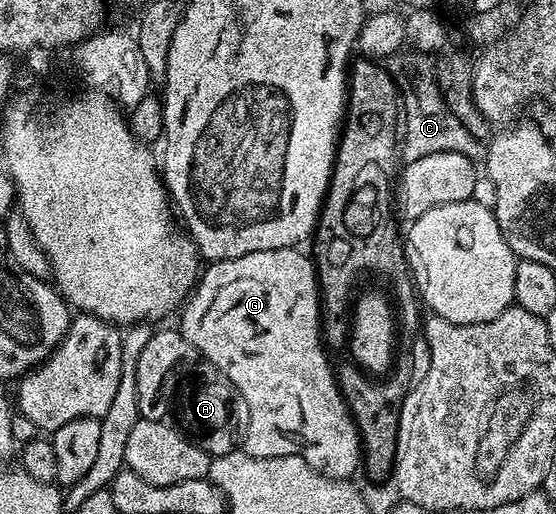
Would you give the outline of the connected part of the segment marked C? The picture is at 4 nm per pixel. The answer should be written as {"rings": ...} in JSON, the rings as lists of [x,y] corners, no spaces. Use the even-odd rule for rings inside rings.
{"rings":[[[405,47],[383,58],[382,64],[394,79],[402,102],[402,144],[398,157],[404,165],[414,163],[414,159],[422,159],[422,155],[432,155],[434,151],[454,151],[473,159],[485,156],[485,146],[477,137],[470,135],[464,122],[445,103],[436,82],[436,62],[429,54]]]}

